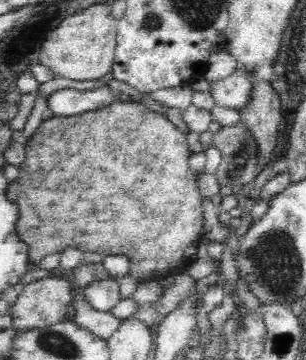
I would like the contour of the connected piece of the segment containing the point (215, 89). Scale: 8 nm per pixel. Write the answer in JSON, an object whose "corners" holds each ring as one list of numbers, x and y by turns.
{"corners":[[234,72,220,79,210,79,210,93,220,107,239,109,248,101,250,80,247,76]]}

